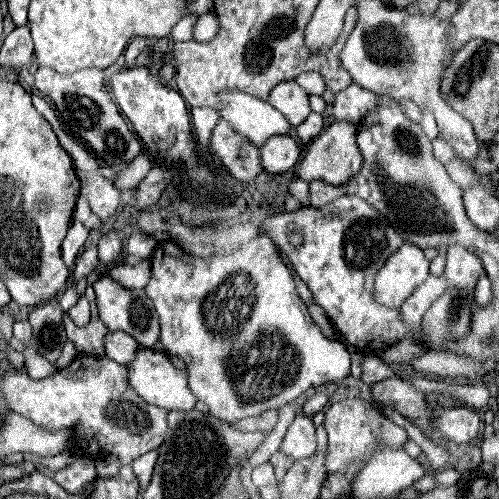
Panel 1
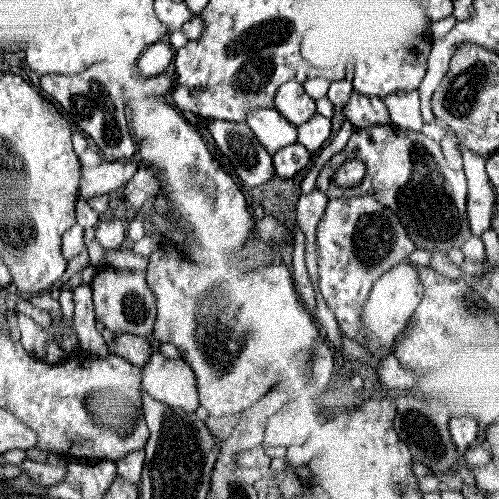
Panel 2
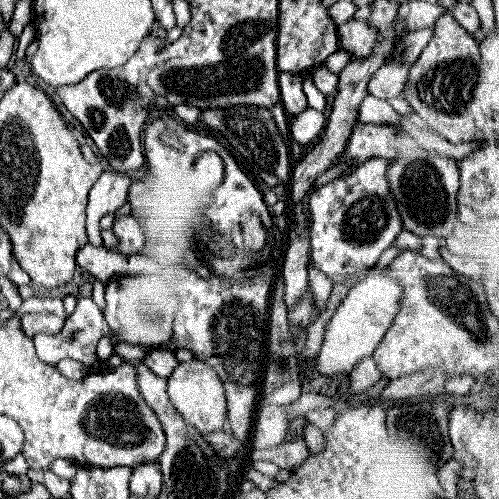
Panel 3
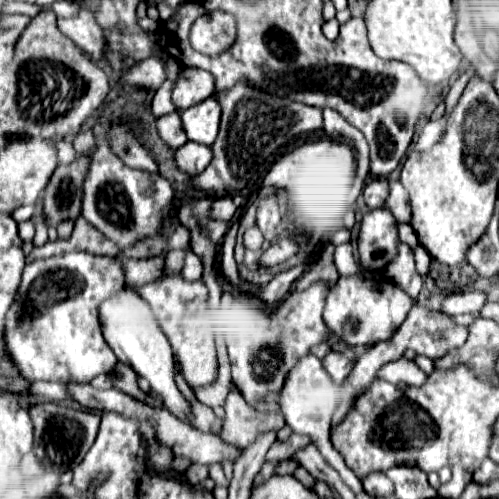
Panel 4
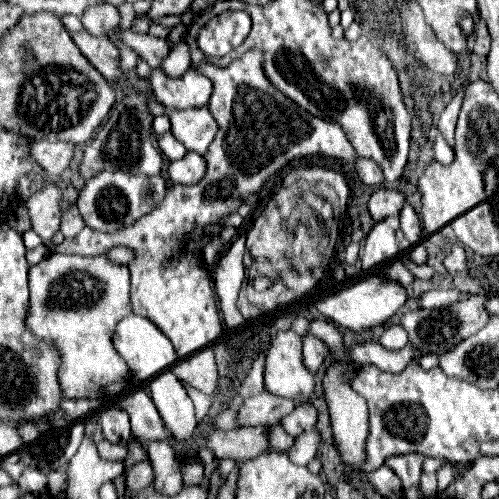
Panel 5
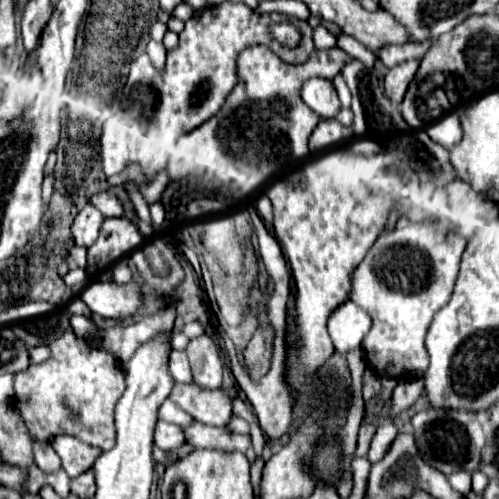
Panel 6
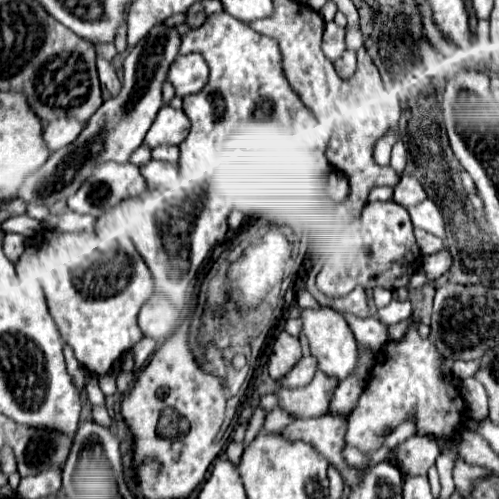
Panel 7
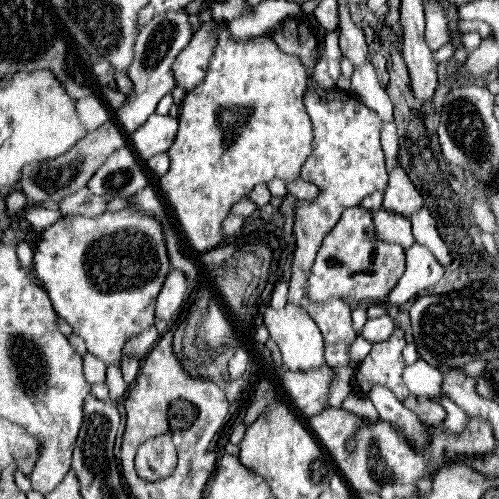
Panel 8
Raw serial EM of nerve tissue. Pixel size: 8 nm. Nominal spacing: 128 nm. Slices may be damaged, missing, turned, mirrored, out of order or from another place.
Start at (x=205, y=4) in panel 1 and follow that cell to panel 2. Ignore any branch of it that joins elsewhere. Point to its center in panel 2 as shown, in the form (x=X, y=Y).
(x=173, y=14)

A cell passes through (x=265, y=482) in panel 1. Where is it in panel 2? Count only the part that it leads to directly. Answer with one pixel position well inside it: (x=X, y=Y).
(x=256, y=458)

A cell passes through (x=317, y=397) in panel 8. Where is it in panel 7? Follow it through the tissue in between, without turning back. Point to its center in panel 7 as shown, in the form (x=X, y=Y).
(x=308, y=402)

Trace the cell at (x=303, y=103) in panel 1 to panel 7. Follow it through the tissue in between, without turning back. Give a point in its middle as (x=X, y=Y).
(x=189, y=76)

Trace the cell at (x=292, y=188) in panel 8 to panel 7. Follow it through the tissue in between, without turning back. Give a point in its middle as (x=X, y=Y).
(x=337, y=185)

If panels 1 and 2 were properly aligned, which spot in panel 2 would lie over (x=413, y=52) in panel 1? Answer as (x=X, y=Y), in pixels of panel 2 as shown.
(x=416, y=58)

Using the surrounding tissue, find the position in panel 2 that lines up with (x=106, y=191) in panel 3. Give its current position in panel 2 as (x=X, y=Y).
(x=96, y=184)

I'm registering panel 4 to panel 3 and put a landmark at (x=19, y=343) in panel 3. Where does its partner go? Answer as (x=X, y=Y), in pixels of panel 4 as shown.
(x=490, y=342)

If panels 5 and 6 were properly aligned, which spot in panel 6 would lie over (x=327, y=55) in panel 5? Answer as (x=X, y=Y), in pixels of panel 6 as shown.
(x=186, y=62)

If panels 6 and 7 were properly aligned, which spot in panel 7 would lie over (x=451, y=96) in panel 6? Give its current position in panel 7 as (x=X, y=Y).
(x=52, y=83)

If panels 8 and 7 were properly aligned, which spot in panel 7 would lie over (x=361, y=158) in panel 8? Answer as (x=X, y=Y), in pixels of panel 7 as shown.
(x=374, y=150)

